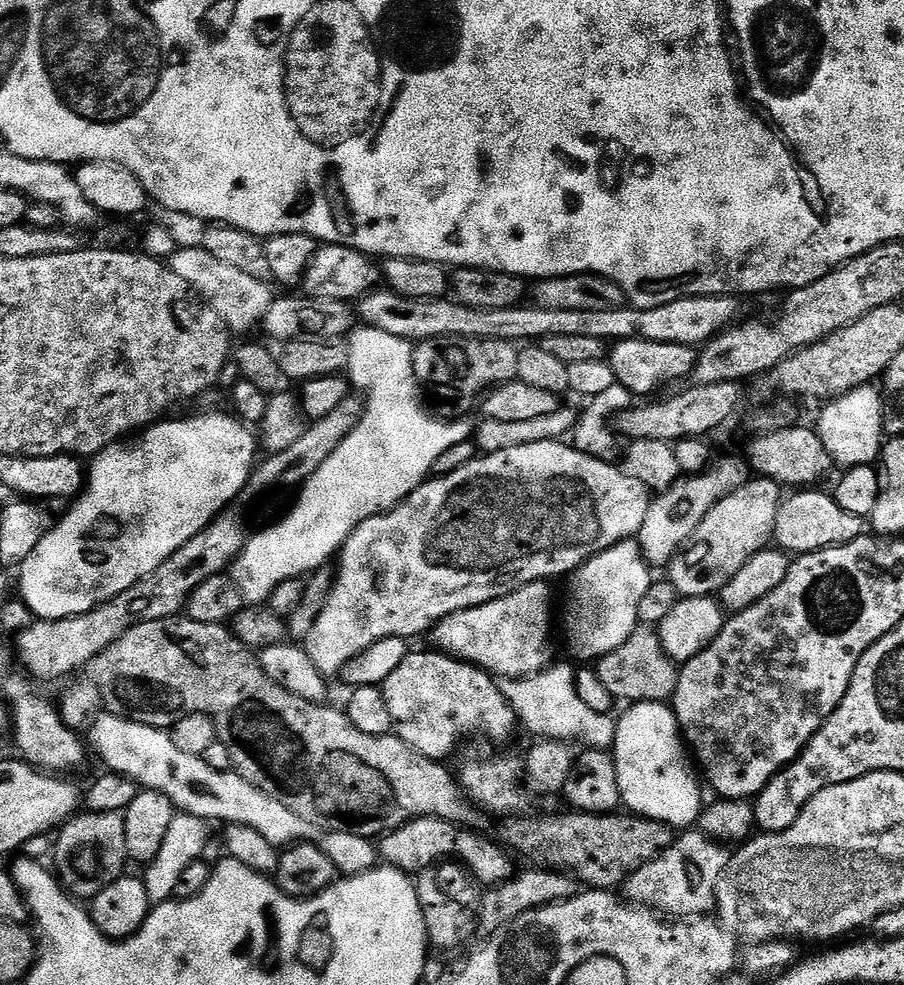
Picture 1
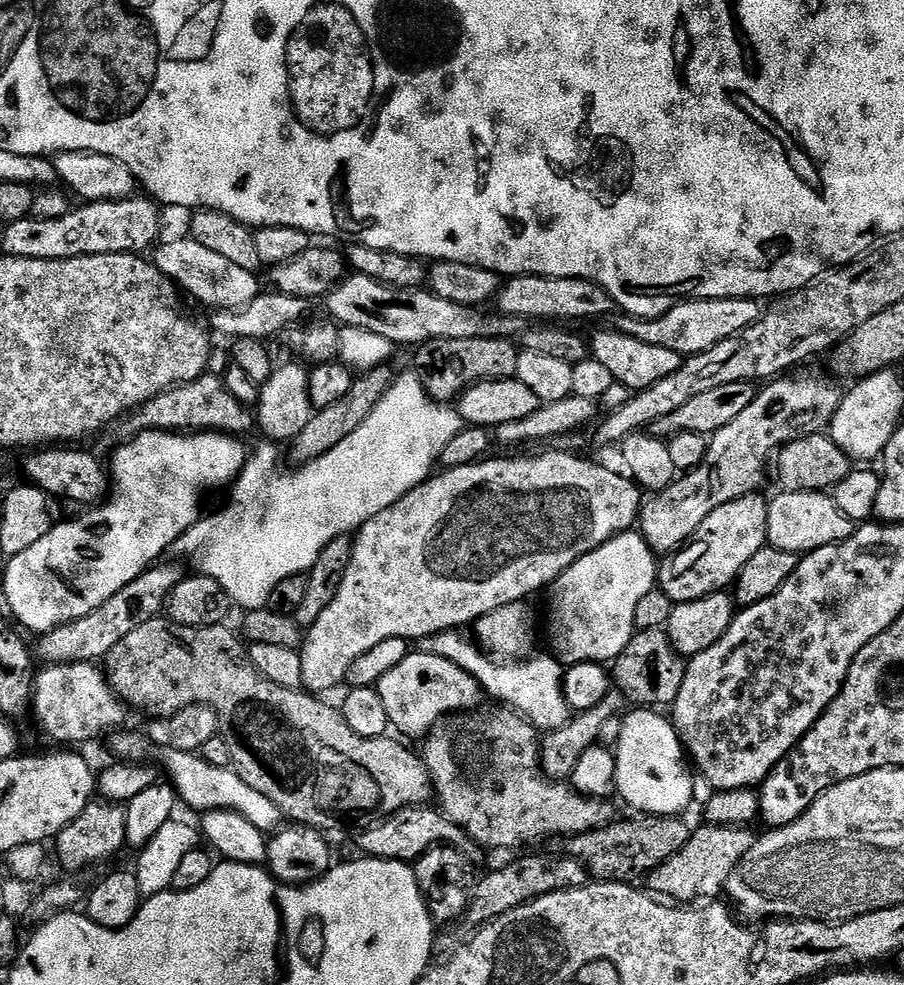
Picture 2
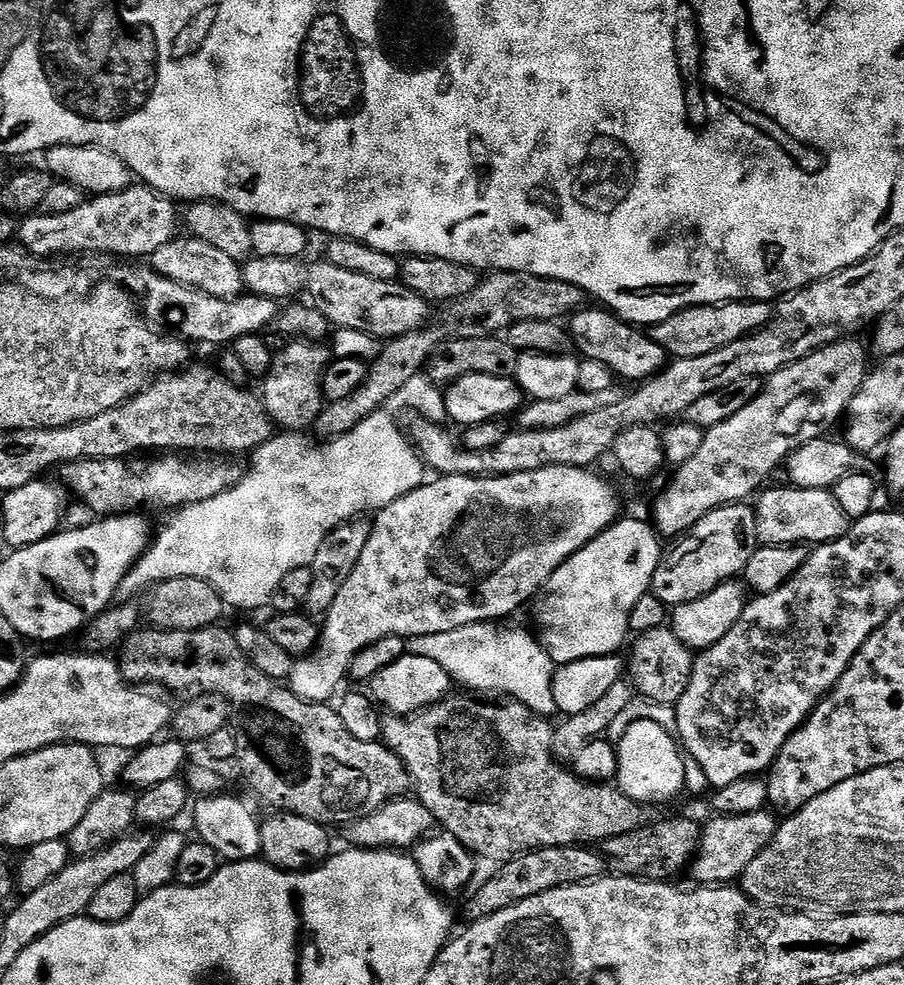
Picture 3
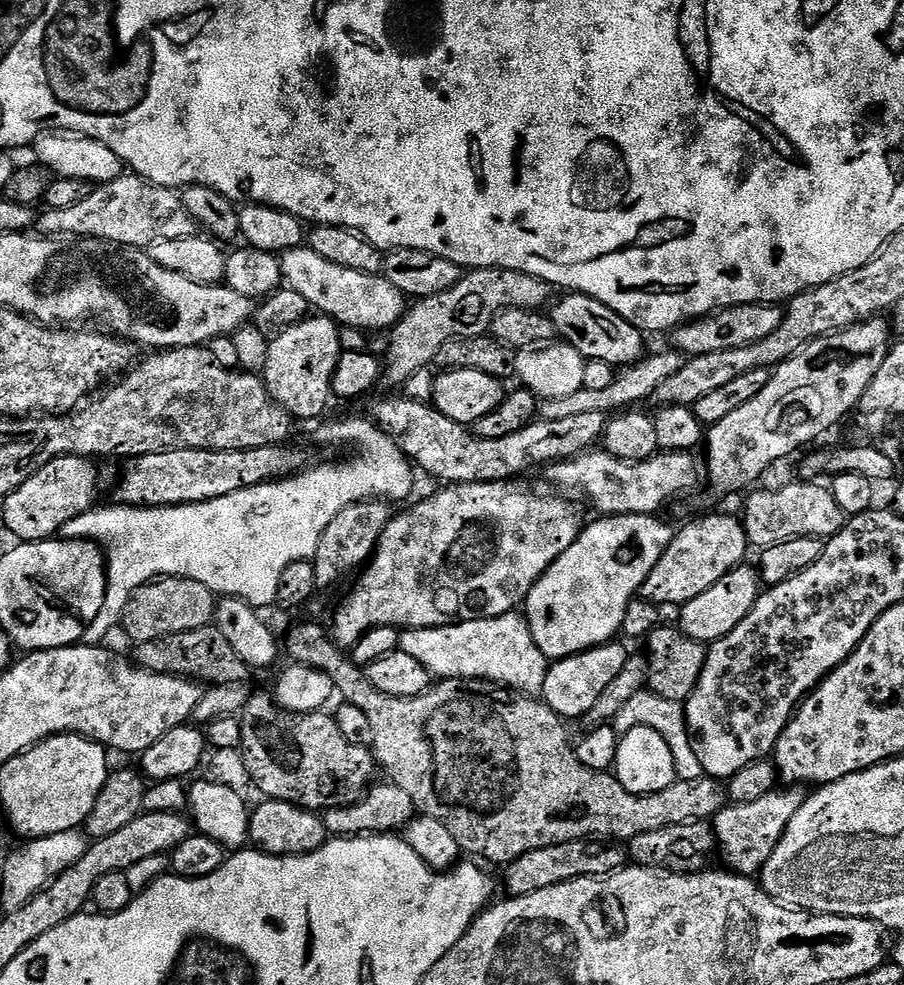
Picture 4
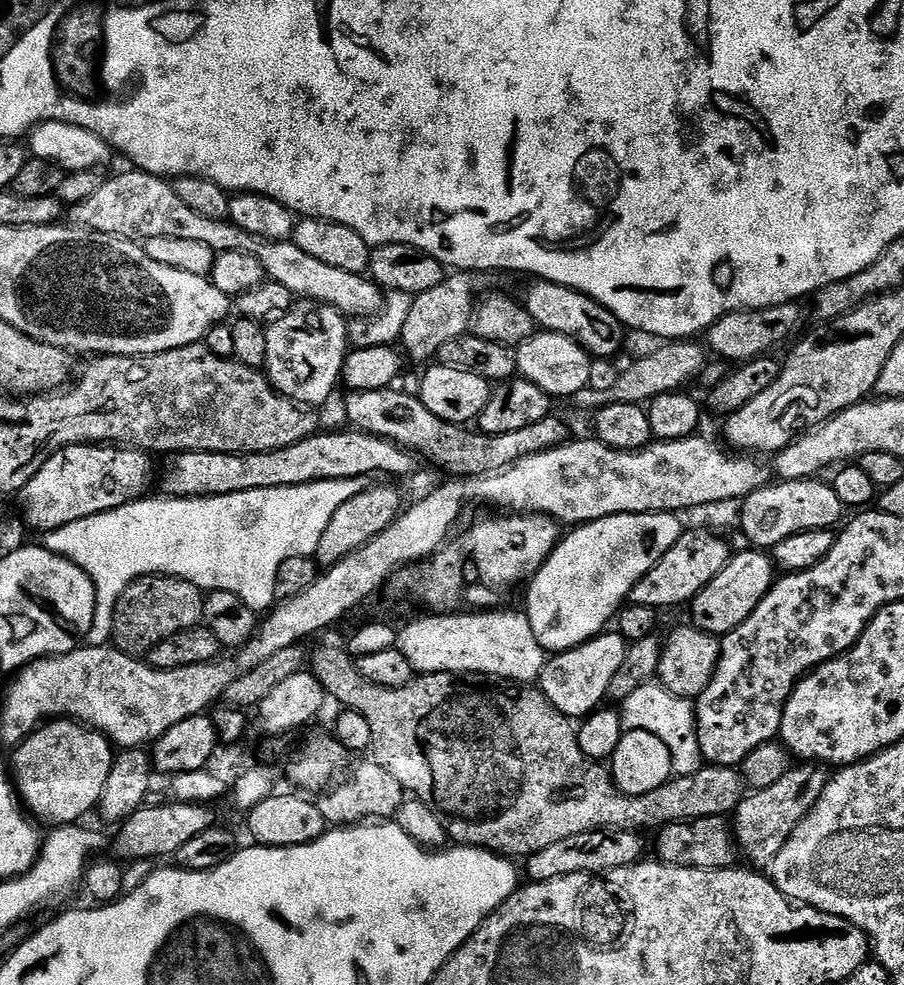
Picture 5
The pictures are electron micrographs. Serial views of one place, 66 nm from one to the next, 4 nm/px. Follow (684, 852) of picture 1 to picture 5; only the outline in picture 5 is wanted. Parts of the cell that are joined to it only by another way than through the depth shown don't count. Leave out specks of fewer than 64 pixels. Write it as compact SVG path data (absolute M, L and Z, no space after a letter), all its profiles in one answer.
M804 762L799 766L793 766L786 778L780 779L775 786L745 795L734 813L734 831L739 855L743 859L745 856L753 869L771 869L774 858L778 858L778 850L786 846L790 834L794 834L794 830L804 821L806 814L814 810L818 798L822 798L822 790L826 790L829 779L830 772L827 767Z

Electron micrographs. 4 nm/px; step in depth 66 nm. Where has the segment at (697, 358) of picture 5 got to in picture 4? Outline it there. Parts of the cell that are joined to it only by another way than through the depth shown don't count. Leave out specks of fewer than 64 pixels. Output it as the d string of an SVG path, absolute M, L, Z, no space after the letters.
M667 350L668 352L660 352L657 356L647 355L637 364L629 364L617 375L614 382L610 382L609 388L606 390L582 390L569 394L567 398L550 398L549 400L540 400L538 404L539 419L555 422L561 418L570 418L577 414L609 414L619 413L621 410L631 409L638 406L642 400L649 401L654 394L654 390L658 390L658 386L662 386L662 382L666 382L666 378L671 378L673 374L678 374L678 370L682 370L685 363L685 357L675 350Z

